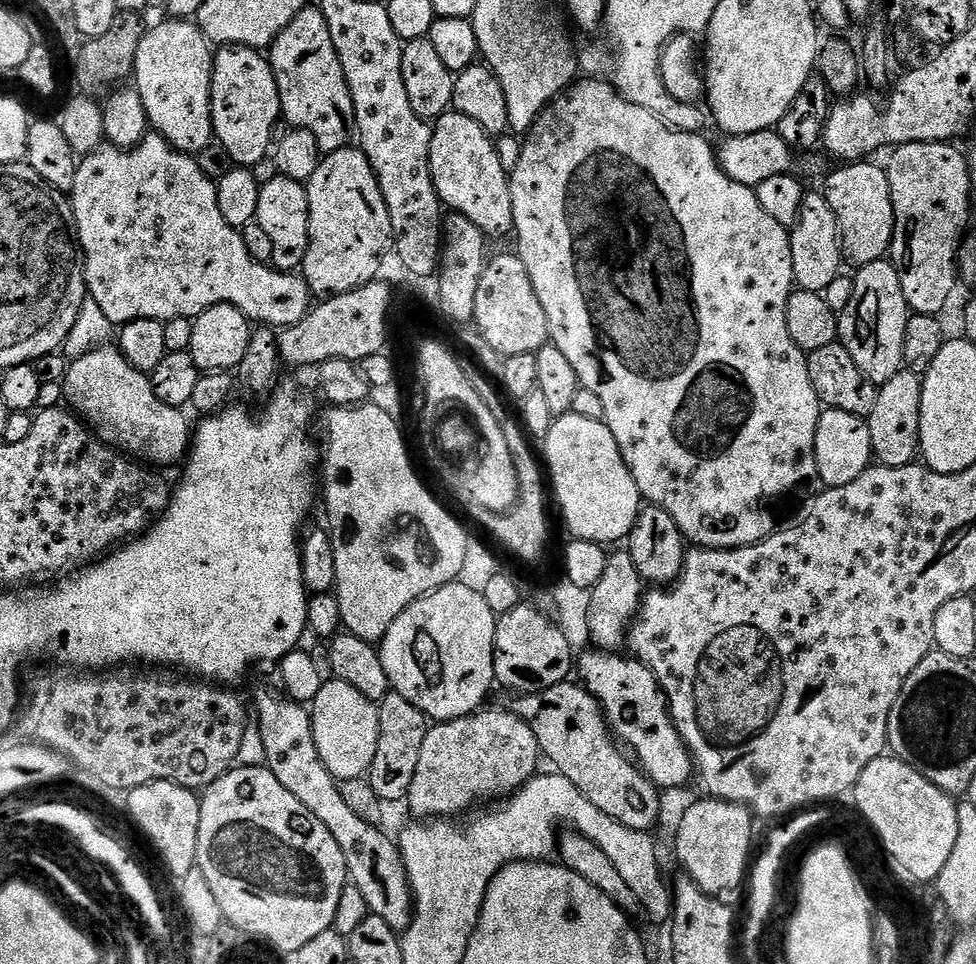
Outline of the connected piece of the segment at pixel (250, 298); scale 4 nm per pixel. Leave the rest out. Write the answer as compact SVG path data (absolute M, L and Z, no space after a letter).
M148 134L140 144L134 145L133 148L118 148L109 142L105 143L77 163L70 199L72 213L76 219L76 239L80 241L80 250L84 261L84 283L87 295L94 302L98 302L98 306L102 308L103 313L106 314L113 326L123 326L135 320L163 322L173 320L175 316L195 318L206 310L210 310L210 306L229 304L242 310L242 314L257 325L267 326L273 330L283 330L297 324L310 311L314 297L308 291L308 283L304 281L303 275L285 274L268 264L260 264L258 261L252 260L250 254L247 253L241 233L227 224L218 208L216 185L217 181L211 180L199 169L199 162L195 155L171 148L162 137L155 134Z

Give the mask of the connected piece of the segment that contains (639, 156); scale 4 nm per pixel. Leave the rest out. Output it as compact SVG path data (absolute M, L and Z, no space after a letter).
M577 79L559 96L553 97L532 124L532 128L523 137L522 158L518 158L518 166L514 166L508 181L512 199L512 227L514 236L517 236L515 251L520 257L522 266L526 266L526 274L534 286L534 294L538 294L538 302L542 302L542 310L546 310L546 322L551 343L558 350L562 350L562 354L566 354L570 366L574 366L574 374L578 374L580 387L591 390L602 402L603 421L607 424L610 434L614 434L614 442L618 442L618 450L638 486L641 497L651 507L661 508L666 514L670 514L670 518L674 518L674 522L678 524L678 530L689 545L698 548L745 548L771 536L774 531L772 516L764 509L764 503L767 500L776 500L779 496L794 491L799 484L817 479L816 431L822 405L811 384L810 372L807 370L808 357L801 348L794 346L794 338L790 338L790 330L786 330L786 302L794 291L792 237L785 225L778 223L775 218L770 218L770 214L766 214L766 210L762 210L762 202L758 202L753 189L747 188L742 182L734 182L734 178L730 178L723 172L713 145L711 148L703 140L705 138L703 135L694 132L679 132L666 126L661 120L654 118L654 114L650 114L650 110L642 110L642 106L634 106L634 102L630 102L625 96L620 95L607 79L587 79Z

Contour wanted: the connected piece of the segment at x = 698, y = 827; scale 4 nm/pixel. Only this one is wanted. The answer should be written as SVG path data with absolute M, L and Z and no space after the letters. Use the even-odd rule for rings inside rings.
M700 798L697 804L692 804L680 816L680 825L676 828L676 844L674 843L674 860L680 863L683 875L695 882L707 896L723 897L723 892L732 892L740 883L745 883L750 872L750 858L752 852L752 820L753 813L742 804L731 804L725 800Z

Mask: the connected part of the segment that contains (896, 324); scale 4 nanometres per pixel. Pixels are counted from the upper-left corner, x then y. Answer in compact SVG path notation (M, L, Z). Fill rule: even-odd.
M891 259L870 262L863 265L857 272L860 273L855 273L852 282L854 294L850 294L850 306L846 306L846 310L838 316L840 326L838 340L850 352L854 366L870 383L879 386L890 382L890 378L894 378L894 374L898 374L904 368L902 342L906 342L906 322L910 309L906 302L906 294L902 294L902 282L898 282L898 270L894 270Z

